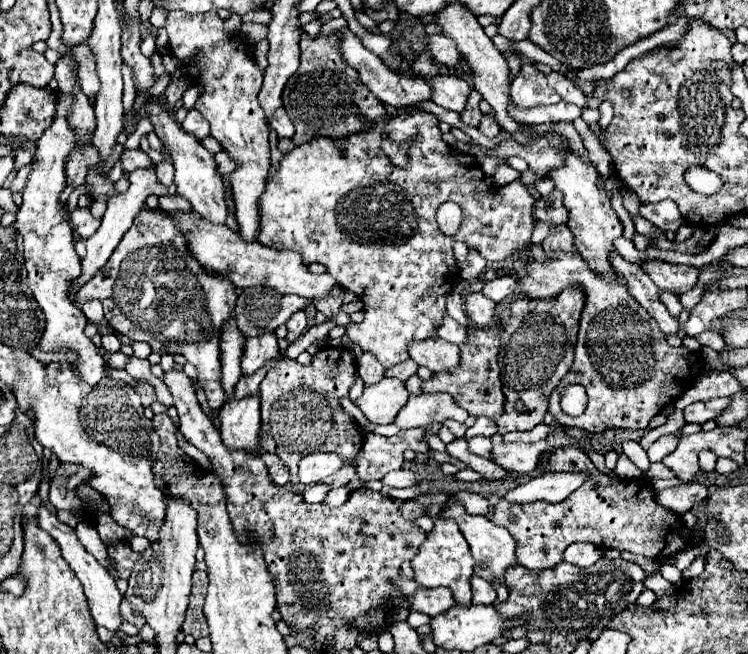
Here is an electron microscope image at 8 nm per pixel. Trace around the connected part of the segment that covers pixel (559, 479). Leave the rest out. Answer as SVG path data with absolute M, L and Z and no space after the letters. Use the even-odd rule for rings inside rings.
M570 471L570 473L544 473L540 477L534 477L516 489L508 491L504 495L506 501L512 503L528 503L528 501L564 501L572 491L576 491L584 481L588 479L588 473L584 471Z

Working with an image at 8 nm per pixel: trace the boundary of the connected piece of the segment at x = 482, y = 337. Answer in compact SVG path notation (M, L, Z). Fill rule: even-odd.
M496 323L488 329L468 329L468 341L460 347L460 365L456 373L436 373L432 379L424 381L422 387L426 393L446 391L450 393L458 405L462 405L470 415L484 415L492 421L498 421L504 413L504 393L500 381L500 367L498 367L498 353L500 353L500 337L504 325Z

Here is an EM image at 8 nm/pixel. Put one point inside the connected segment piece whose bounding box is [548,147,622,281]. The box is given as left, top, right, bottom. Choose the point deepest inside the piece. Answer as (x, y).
(592, 220)

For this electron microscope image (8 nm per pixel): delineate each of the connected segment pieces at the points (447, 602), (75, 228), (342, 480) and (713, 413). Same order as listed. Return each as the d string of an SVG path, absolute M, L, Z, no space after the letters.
M434 587L434 589L418 589L414 597L410 597L410 609L422 611L430 617L438 617L446 609L456 605L452 591L444 587Z
M74 209L70 215L70 227L72 233L78 233L82 239L88 239L100 225L100 219L92 217L90 211L86 209Z
M344 465L338 473L332 475L332 487L338 487L338 485L346 485L350 491L354 491L364 483L356 477L356 471L352 469L352 465Z
M718 397L718 399L708 399L708 401L696 401L684 409L684 419L686 423L706 423L714 417L718 417L728 405L732 403L730 397Z

